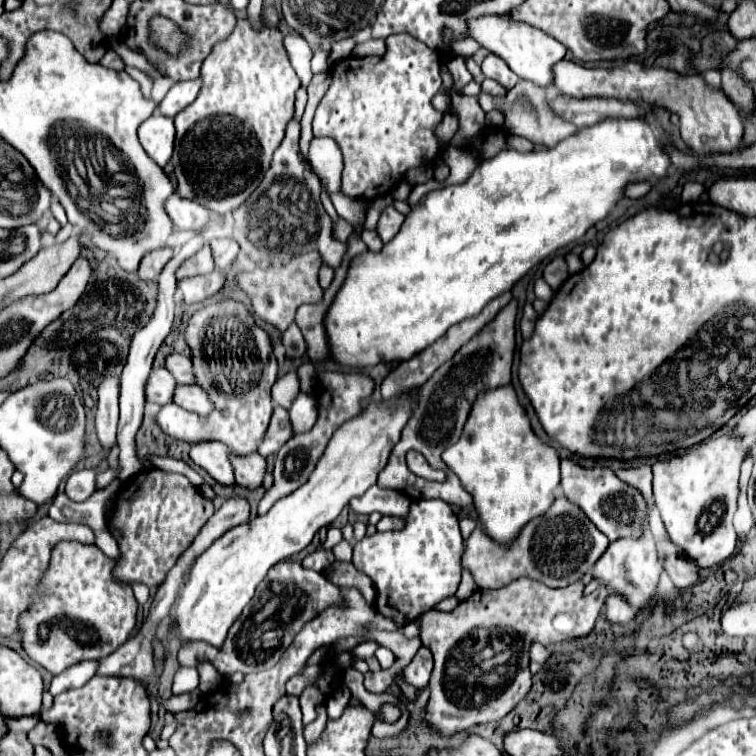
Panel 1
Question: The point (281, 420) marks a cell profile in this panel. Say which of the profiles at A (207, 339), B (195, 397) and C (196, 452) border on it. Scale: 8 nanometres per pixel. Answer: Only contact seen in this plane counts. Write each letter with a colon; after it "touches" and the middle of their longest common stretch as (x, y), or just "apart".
A: touches (267, 428)
B: apart
C: apart

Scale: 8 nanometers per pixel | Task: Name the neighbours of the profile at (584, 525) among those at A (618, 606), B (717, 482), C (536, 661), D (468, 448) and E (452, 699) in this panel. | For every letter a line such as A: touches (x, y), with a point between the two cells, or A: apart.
A: apart
B: apart
C: apart
D: touches (521, 527)
E: touches (529, 578)

